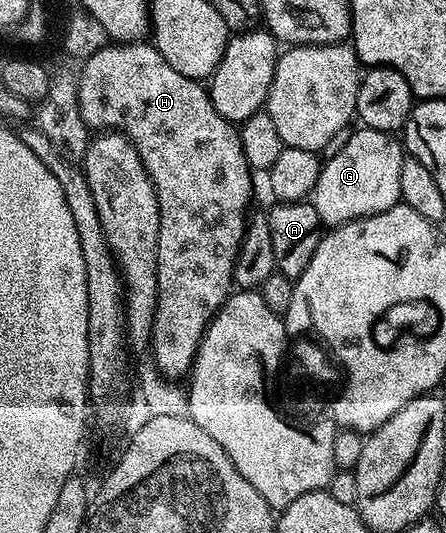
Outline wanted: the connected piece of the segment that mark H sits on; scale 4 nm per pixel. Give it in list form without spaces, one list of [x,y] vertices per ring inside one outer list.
[[[110,42],[102,50],[98,50],[98,54],[94,54],[89,60],[83,61],[79,65],[80,72],[78,71],[78,79],[76,81],[76,89],[78,90],[78,106],[80,107],[80,114],[82,118],[86,121],[89,129],[92,130],[111,130],[114,132],[122,132],[125,136],[131,140],[132,145],[138,150],[138,154],[142,160],[142,166],[146,166],[148,171],[148,176],[152,179],[152,185],[156,191],[156,197],[158,198],[158,210],[160,211],[160,229],[158,230],[158,258],[156,259],[156,313],[152,319],[152,336],[150,339],[150,353],[152,352],[151,359],[156,365],[156,371],[160,373],[161,376],[176,382],[181,378],[187,377],[192,370],[192,363],[196,357],[196,351],[200,345],[200,339],[204,337],[204,332],[208,328],[208,323],[216,317],[216,312],[221,306],[225,304],[228,300],[230,293],[234,288],[234,281],[232,275],[234,274],[234,266],[236,265],[236,255],[240,252],[240,244],[244,241],[244,229],[248,222],[248,217],[250,215],[250,207],[248,208],[248,203],[252,200],[252,176],[254,176],[253,169],[249,168],[246,162],[246,154],[242,154],[242,142],[240,141],[240,133],[238,131],[237,125],[233,124],[232,121],[222,118],[222,114],[218,114],[218,110],[214,110],[212,105],[212,100],[208,96],[208,89],[205,87],[201,81],[191,80],[186,78],[182,74],[178,74],[178,70],[174,70],[174,66],[170,66],[162,58],[162,54],[155,48],[151,43],[148,42]]]

